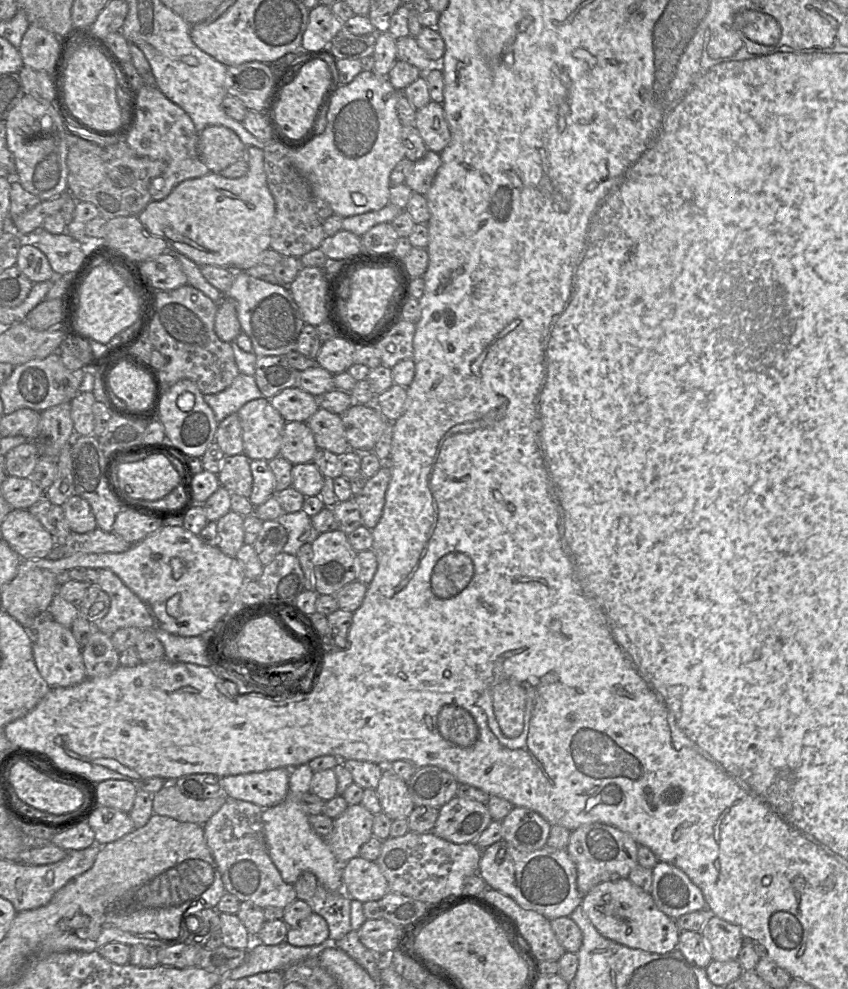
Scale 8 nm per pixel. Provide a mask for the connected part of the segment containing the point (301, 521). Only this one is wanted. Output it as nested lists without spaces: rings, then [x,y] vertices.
[[[303,511],[284,513],[277,521],[287,531],[288,540],[283,552],[289,555],[296,556],[302,546],[312,544],[319,535],[312,525],[311,517]]]

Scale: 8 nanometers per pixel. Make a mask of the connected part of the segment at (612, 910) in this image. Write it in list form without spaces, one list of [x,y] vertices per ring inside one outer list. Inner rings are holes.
[[[628,878],[598,884],[583,896],[582,908],[604,937],[621,945],[650,953],[667,953],[678,946],[681,931],[676,921],[656,906],[651,893],[643,891]]]

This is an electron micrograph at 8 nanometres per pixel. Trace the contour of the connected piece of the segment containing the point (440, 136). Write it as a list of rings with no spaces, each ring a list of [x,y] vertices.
[[[430,101],[416,111],[415,126],[428,150],[440,153],[451,141],[442,103]]]

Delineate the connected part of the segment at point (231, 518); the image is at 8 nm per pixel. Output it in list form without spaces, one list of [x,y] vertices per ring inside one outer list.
[[[230,510],[217,522],[217,547],[227,556],[236,558],[240,548],[244,545],[244,517]]]

